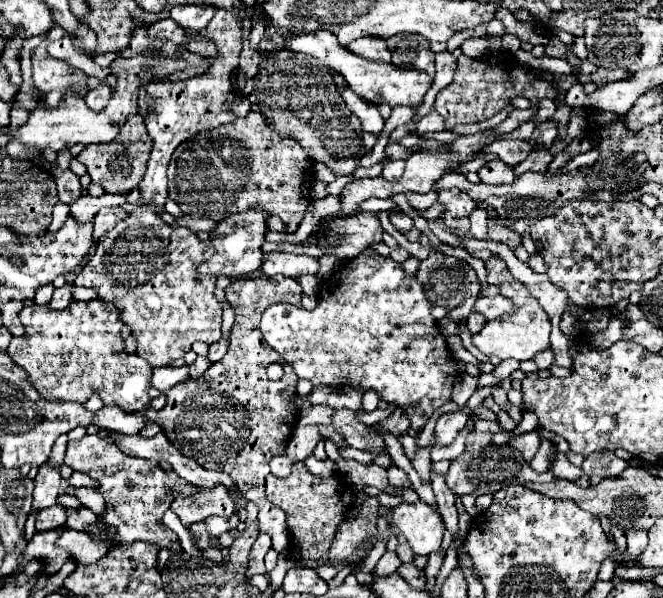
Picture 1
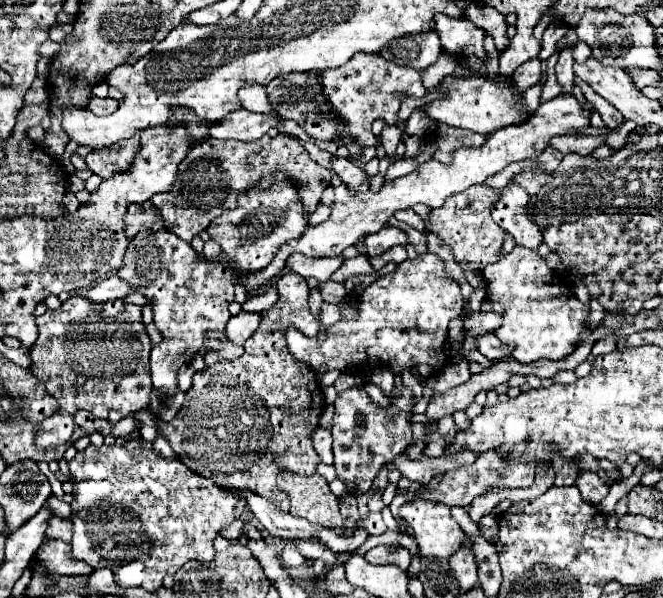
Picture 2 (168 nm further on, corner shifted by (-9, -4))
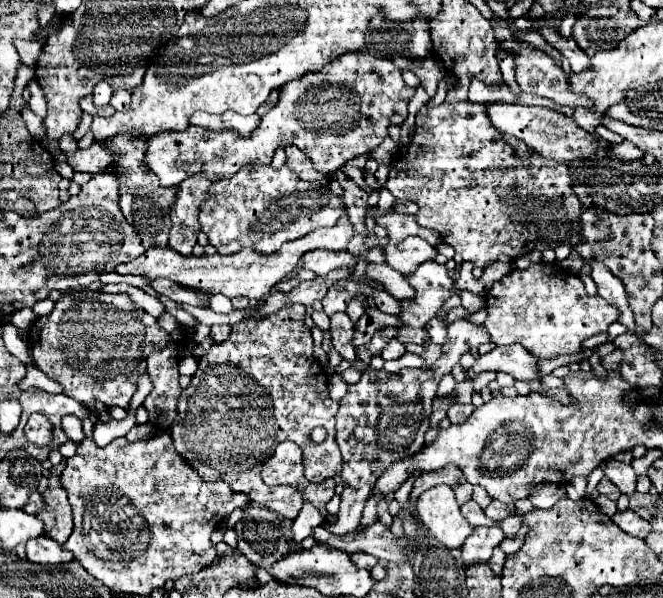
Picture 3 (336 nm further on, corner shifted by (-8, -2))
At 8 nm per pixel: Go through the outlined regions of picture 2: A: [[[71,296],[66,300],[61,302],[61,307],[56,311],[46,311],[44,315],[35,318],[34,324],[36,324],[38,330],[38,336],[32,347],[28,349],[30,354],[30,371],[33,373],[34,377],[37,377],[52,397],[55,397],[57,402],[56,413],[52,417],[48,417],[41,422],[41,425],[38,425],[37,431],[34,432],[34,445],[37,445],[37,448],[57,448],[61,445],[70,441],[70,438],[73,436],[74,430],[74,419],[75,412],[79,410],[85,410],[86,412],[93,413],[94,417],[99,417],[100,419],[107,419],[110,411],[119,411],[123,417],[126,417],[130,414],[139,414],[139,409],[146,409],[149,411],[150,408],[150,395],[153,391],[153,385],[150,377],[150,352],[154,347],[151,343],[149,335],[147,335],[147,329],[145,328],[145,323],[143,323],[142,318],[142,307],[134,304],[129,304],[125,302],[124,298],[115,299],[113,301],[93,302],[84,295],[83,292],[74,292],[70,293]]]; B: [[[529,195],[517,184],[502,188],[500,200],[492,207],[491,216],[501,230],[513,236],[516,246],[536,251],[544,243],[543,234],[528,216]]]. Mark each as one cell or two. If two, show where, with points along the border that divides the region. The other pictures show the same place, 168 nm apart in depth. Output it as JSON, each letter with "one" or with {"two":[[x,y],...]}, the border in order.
{"A":"one","B":"one"}

